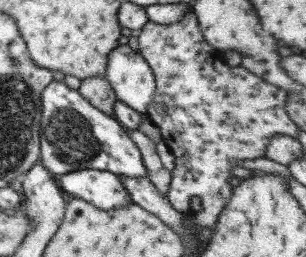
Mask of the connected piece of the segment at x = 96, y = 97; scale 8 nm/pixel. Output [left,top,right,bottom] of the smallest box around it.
[78,76,118,119]

